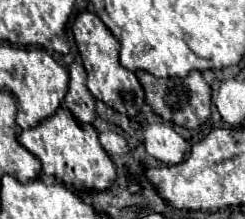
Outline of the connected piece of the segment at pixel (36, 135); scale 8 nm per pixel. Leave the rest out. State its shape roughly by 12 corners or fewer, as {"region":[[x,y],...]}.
{"region":[[65,107],[17,139],[45,175],[103,191],[115,165]]}

